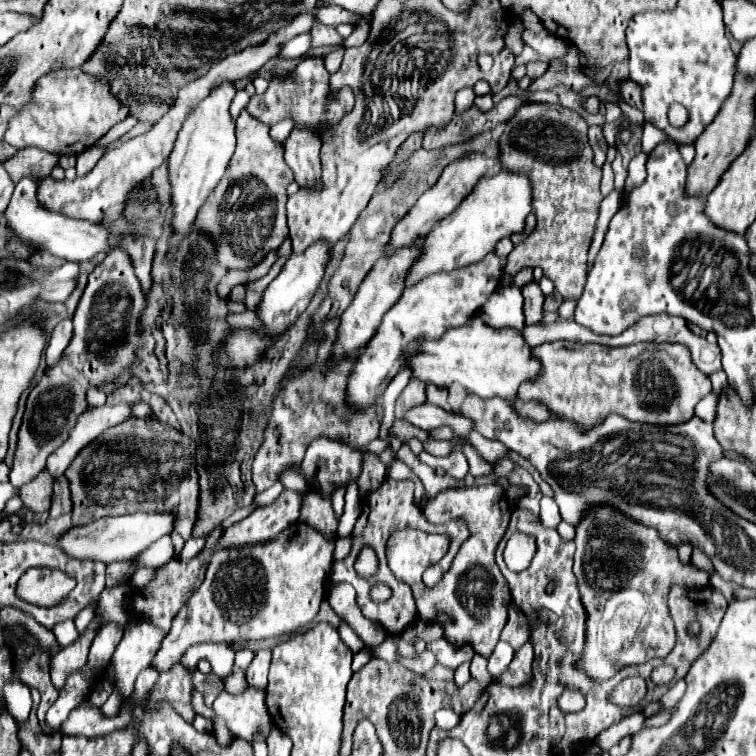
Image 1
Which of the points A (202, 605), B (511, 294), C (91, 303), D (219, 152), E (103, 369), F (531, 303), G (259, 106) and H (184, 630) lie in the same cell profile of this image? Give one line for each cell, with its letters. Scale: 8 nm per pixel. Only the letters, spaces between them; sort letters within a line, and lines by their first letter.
A H
B
C E
D
F
G

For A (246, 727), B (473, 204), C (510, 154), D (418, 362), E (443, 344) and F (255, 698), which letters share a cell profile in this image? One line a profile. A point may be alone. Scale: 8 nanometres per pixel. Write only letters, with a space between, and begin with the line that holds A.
A F
B
C
D E

